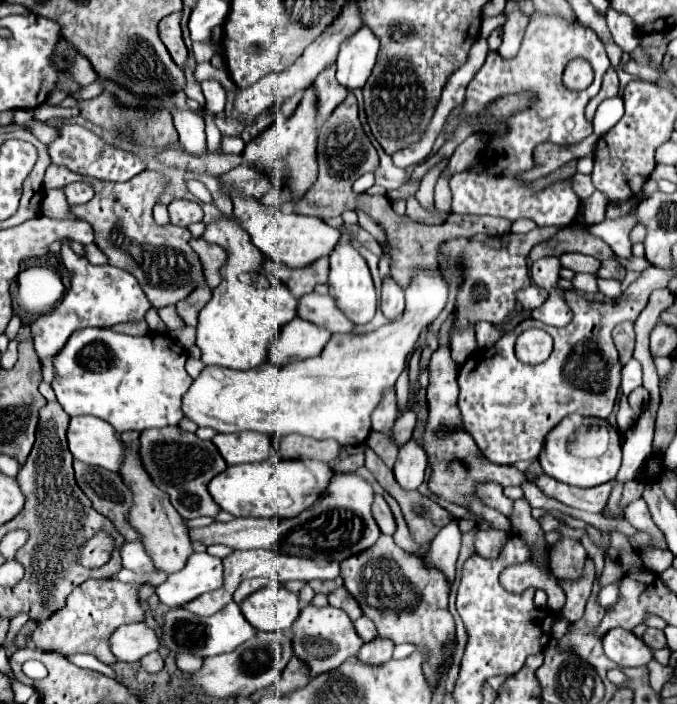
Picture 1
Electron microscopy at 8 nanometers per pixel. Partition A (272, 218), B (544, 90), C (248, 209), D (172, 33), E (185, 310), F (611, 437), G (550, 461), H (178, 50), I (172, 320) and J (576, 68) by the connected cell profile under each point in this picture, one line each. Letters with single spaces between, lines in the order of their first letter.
A C
B
D H
E
F G
I
J

